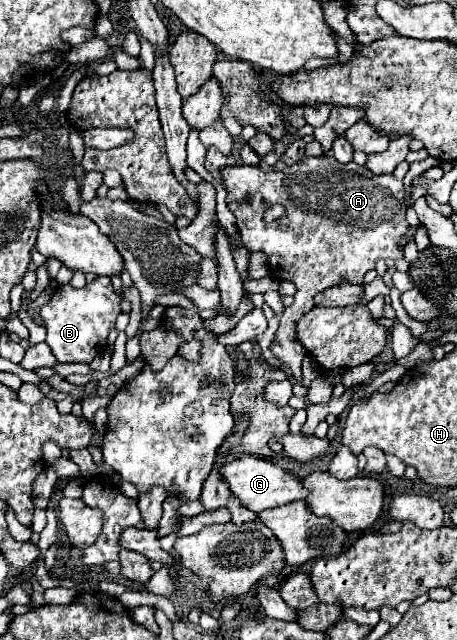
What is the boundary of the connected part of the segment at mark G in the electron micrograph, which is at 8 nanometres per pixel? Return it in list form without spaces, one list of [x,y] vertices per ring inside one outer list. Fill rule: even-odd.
[[[244,455],[232,461],[226,461],[220,469],[222,477],[228,481],[230,491],[240,499],[240,503],[248,509],[252,509],[254,513],[260,513],[264,509],[272,509],[272,507],[280,507],[284,503],[296,501],[296,499],[306,499],[308,497],[308,489],[302,485],[302,477],[298,477],[292,471],[282,469],[280,465],[262,459],[262,457],[252,457],[252,455]]]

